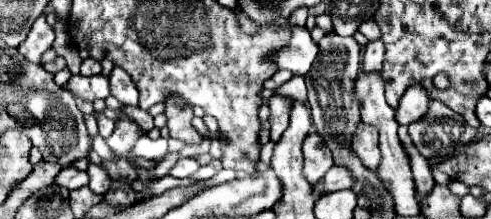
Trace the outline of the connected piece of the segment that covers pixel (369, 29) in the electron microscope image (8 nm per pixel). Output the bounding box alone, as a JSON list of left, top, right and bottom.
[359,19,381,41]

